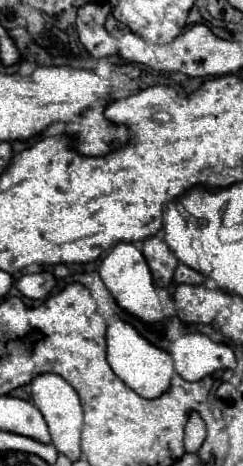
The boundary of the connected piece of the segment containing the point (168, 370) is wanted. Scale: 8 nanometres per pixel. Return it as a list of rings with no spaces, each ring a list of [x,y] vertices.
[[[112,315],[106,331],[108,341],[108,363],[112,371],[138,395],[146,399],[156,399],[158,395],[170,389],[170,379],[174,377],[174,363],[168,351],[158,349],[146,337],[142,337],[128,321],[122,321],[118,315]]]

